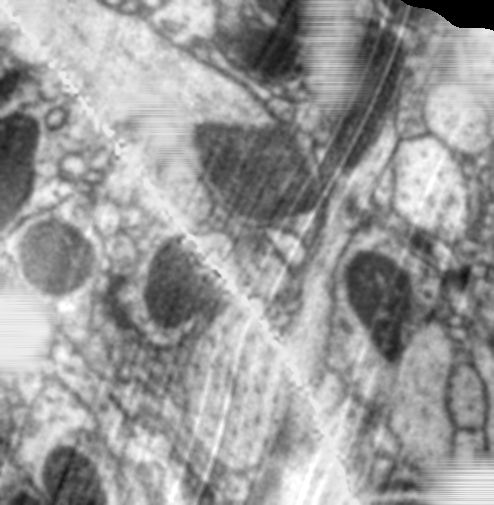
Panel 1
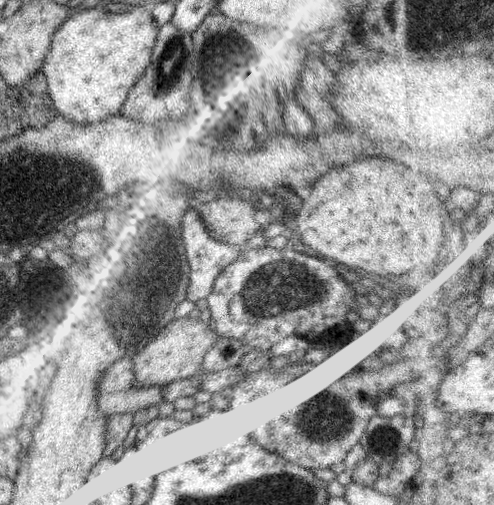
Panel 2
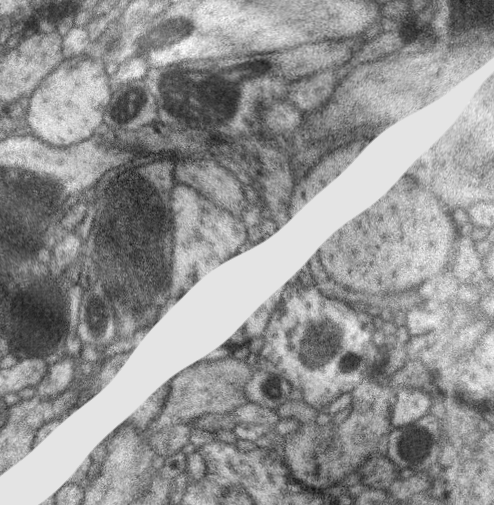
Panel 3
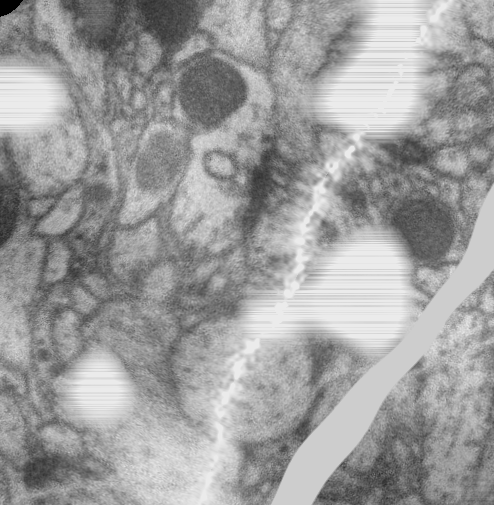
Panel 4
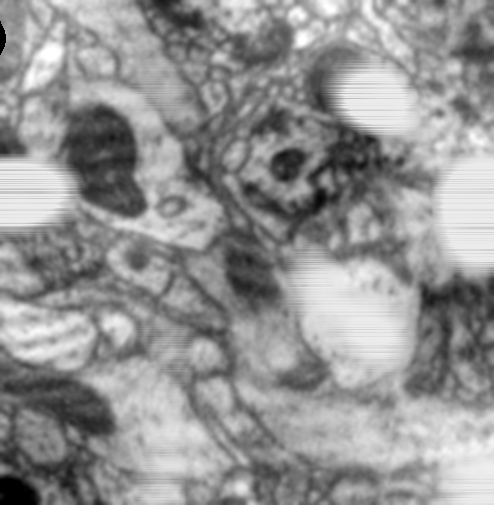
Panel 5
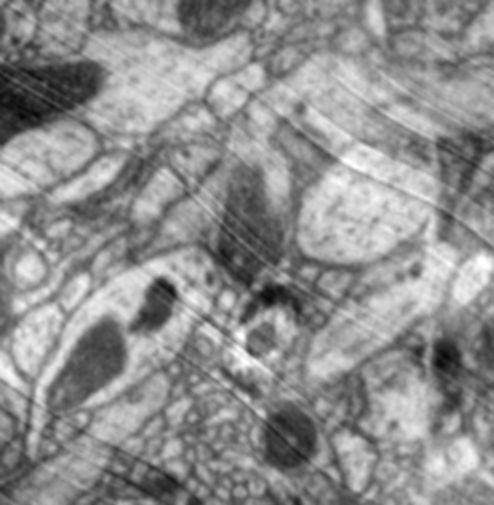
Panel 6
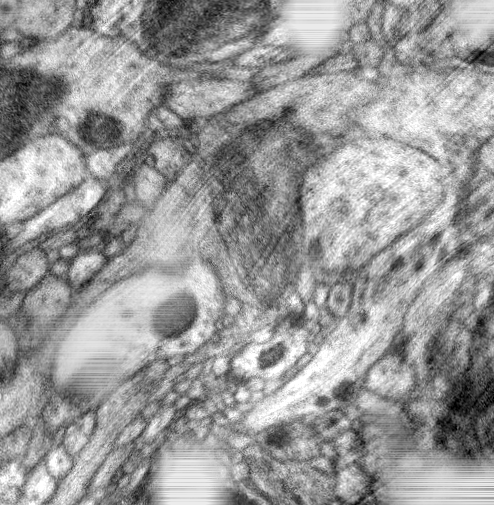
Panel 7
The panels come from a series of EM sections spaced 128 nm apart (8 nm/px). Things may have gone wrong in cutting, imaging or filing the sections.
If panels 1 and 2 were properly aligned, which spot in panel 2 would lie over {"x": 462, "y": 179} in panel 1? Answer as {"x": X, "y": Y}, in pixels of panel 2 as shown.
{"x": 87, "y": 21}

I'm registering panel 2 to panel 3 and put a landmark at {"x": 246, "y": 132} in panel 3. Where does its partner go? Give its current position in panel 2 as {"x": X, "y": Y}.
{"x": 253, "y": 148}

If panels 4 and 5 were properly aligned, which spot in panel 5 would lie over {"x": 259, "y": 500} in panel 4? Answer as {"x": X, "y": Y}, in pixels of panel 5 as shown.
{"x": 461, "y": 386}

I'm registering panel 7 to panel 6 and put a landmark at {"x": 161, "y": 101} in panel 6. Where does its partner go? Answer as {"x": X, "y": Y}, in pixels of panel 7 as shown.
{"x": 140, "y": 102}

